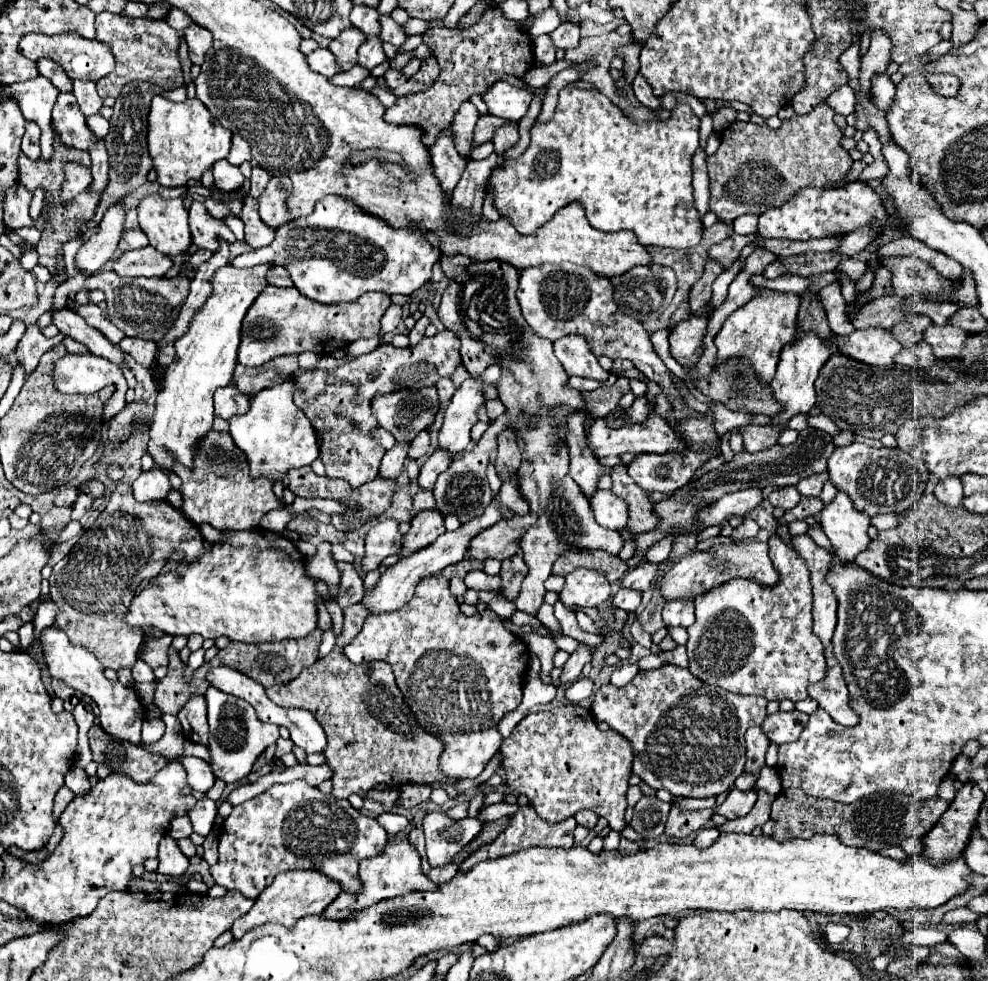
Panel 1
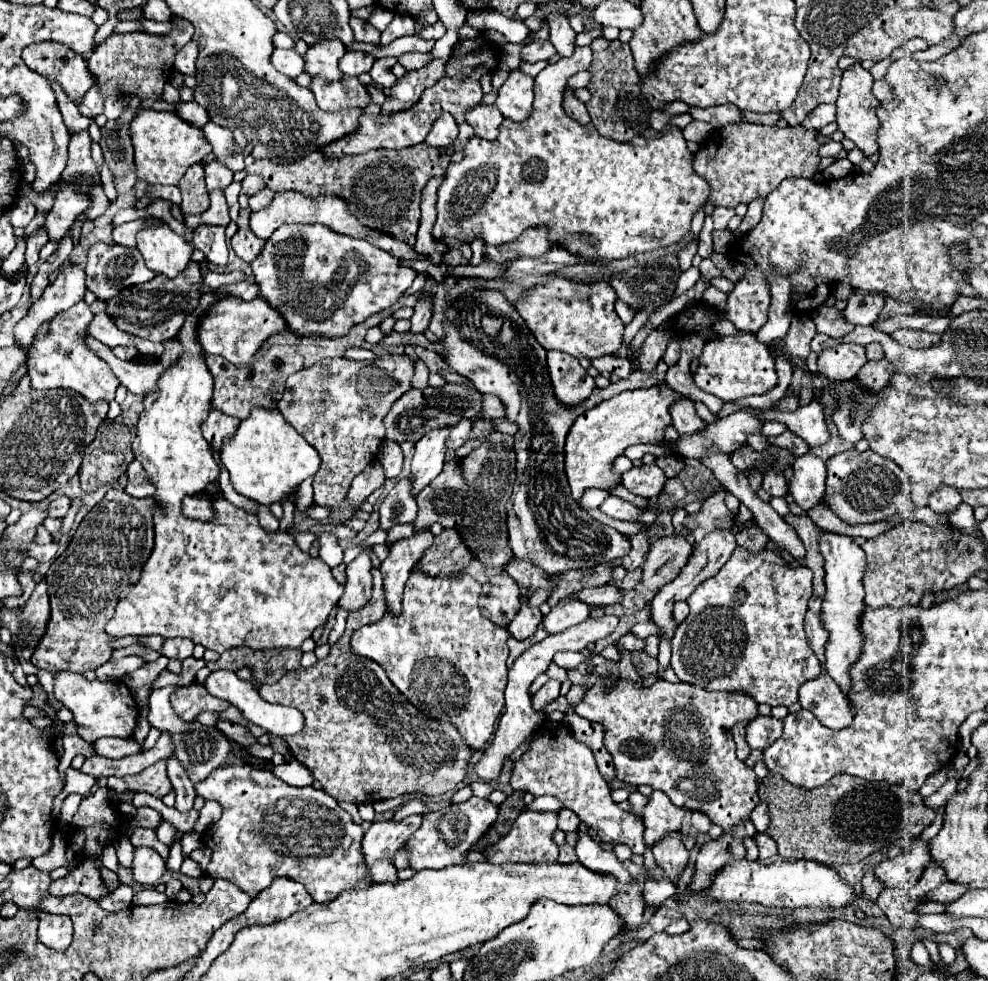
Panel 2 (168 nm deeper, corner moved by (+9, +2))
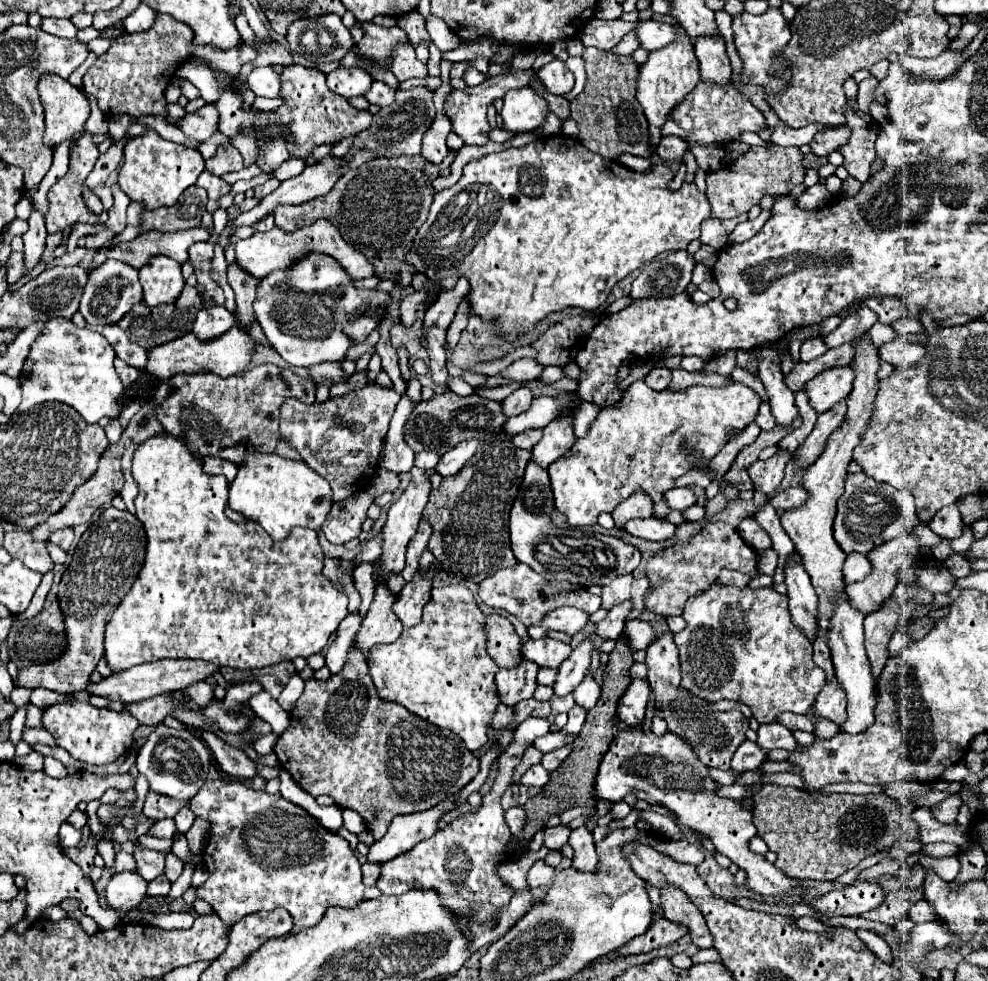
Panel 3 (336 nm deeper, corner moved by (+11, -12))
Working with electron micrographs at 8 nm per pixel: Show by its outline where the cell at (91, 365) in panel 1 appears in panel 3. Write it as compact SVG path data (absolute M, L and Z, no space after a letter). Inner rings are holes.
M52 318L48 326L40 330L24 362L20 374L22 404L18 412L48 400L56 400L74 406L90 424L96 424L104 416L116 418L122 412L120 396L124 386L114 370L114 358L116 352L100 332L90 328L76 328L66 318Z

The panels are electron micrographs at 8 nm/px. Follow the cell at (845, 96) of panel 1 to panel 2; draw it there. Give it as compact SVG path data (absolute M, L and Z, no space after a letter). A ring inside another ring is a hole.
M820 104L818 108L814 108L814 110L806 116L806 120L802 122L802 126L818 130L818 128L834 122L834 118L836 118L836 106L834 106L834 104Z

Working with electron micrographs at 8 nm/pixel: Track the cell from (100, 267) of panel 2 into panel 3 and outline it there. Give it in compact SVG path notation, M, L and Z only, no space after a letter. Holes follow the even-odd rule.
M106 260L102 266L92 270L88 276L88 284L80 300L80 314L90 326L96 326L96 328L108 326L108 324L116 324L138 302L142 302L138 270L118 260Z

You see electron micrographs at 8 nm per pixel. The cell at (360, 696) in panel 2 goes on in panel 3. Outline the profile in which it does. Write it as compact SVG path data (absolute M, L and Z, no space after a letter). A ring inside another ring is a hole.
M358 648L348 652L346 666L334 678L328 678L326 682L310 678L306 682L296 708L290 712L290 728L280 734L274 752L280 766L308 794L314 798L326 794L332 796L338 806L356 810L364 818L368 832L374 834L374 840L380 840L386 834L394 816L414 814L436 806L450 792L464 788L480 770L480 758L466 750L460 736L432 726L430 722L404 710L404 706L382 702L376 694L364 654Z

